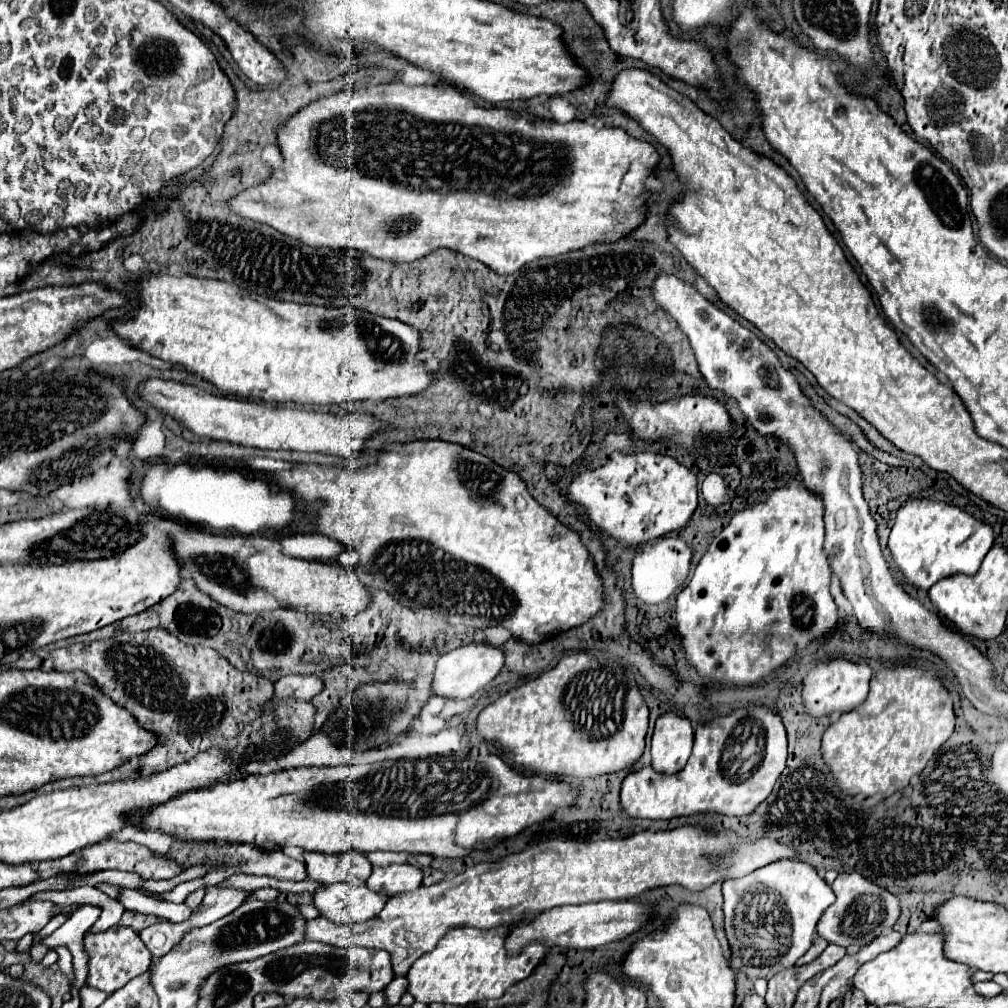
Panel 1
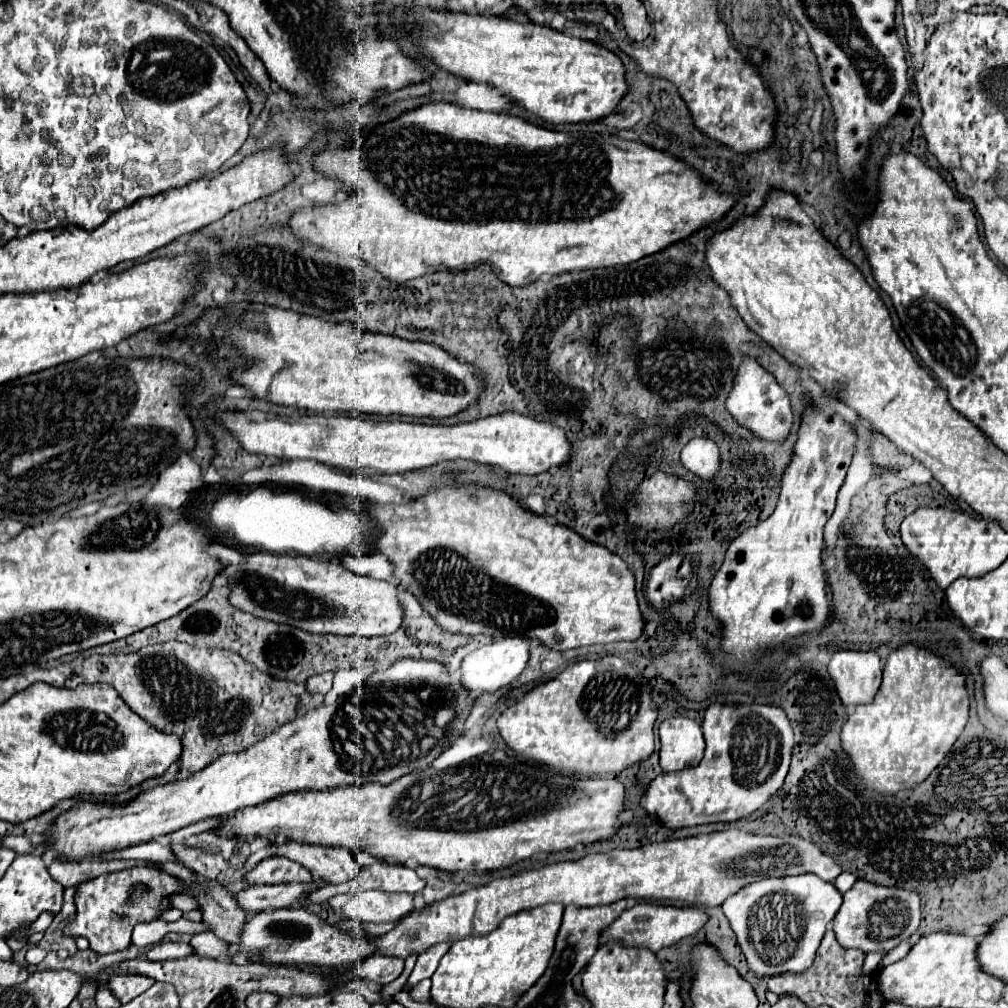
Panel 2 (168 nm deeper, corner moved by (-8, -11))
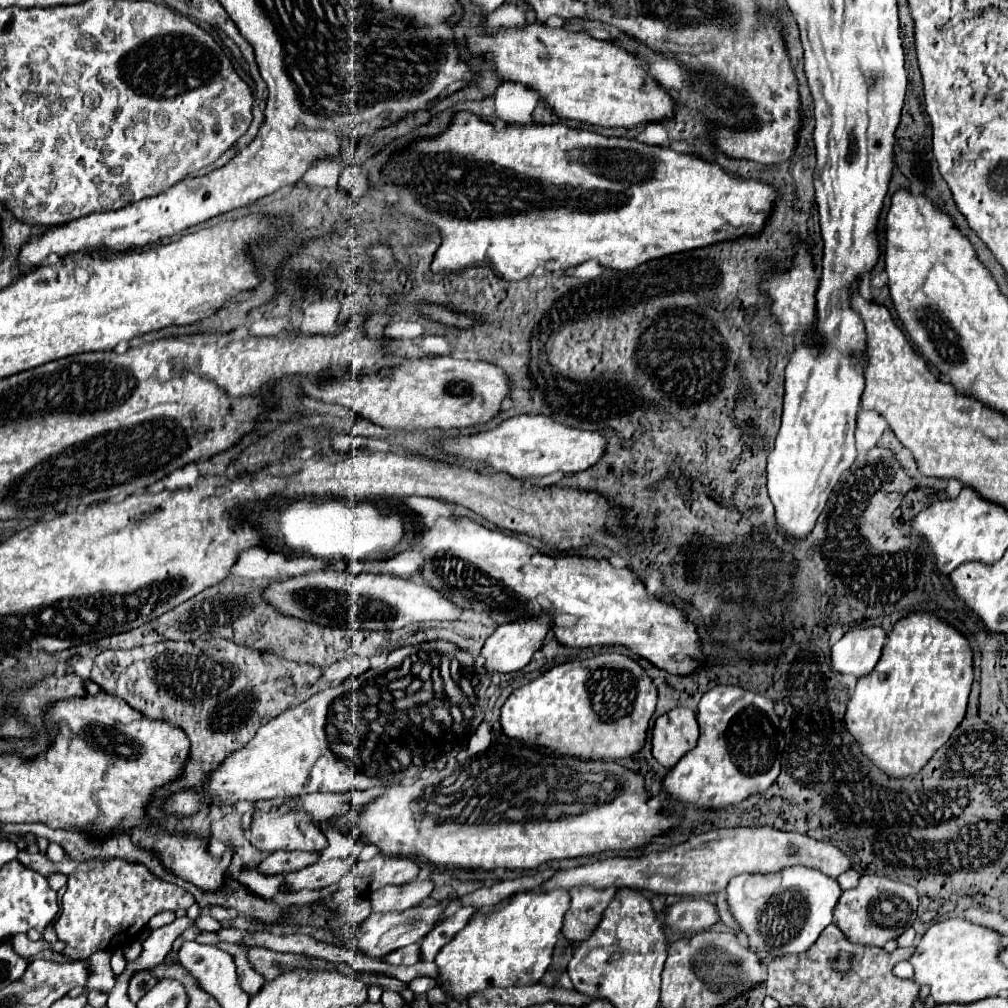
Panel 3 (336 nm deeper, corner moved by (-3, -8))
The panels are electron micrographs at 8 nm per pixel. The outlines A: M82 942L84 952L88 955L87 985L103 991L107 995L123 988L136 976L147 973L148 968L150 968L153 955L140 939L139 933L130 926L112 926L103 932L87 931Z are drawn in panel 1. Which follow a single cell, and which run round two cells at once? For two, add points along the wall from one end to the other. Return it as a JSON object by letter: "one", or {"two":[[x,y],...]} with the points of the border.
{"A":"one"}

